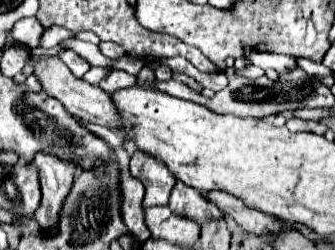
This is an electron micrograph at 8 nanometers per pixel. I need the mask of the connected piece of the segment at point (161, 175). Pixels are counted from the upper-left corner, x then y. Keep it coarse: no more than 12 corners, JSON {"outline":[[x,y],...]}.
{"outline":[[135,151],[131,175],[145,185],[143,207],[167,205],[175,179]]}

